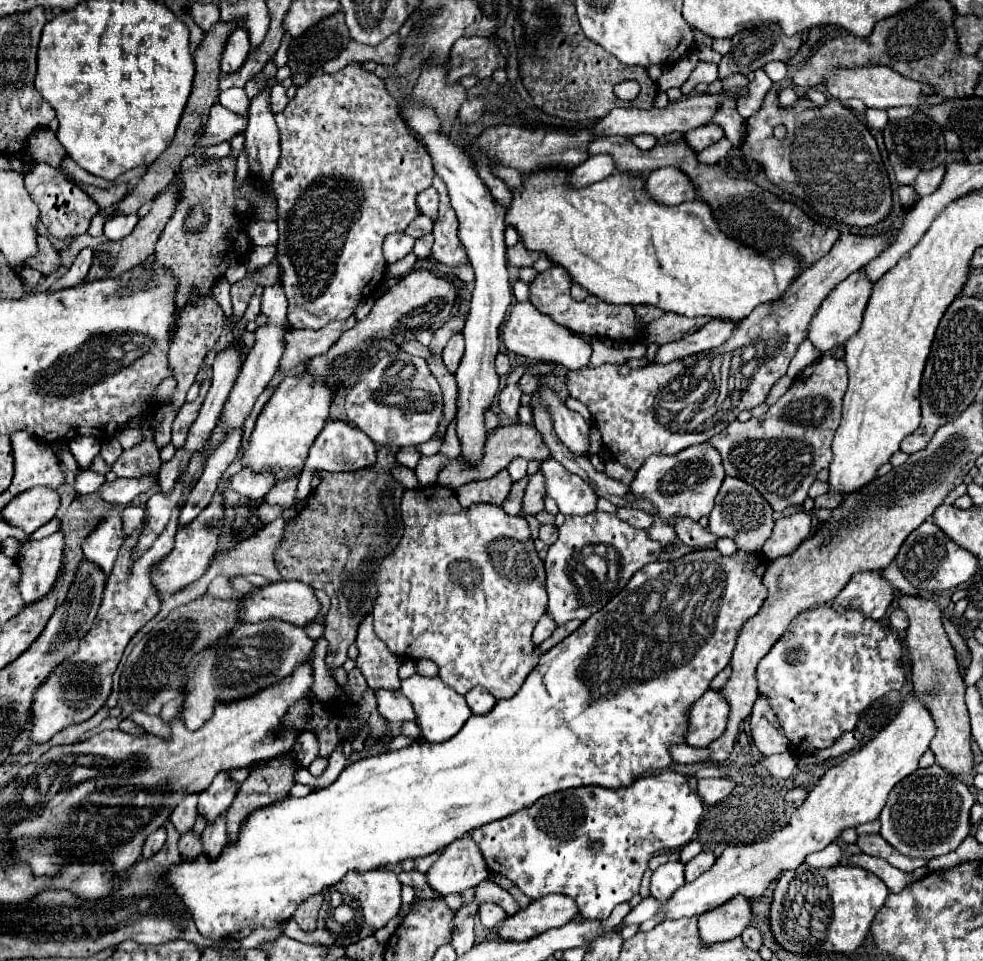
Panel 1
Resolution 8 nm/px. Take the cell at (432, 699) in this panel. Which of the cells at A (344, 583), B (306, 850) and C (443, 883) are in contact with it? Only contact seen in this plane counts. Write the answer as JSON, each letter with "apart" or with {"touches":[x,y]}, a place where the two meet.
{"A":"apart","B":{"touches":[449,737]},"C":"apart"}

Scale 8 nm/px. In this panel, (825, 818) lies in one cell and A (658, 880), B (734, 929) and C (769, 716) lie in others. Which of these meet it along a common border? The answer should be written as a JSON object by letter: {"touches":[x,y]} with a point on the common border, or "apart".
{"A":{"touches":[667,897]},"B":{"touches":[726,901]},"C":"apart"}

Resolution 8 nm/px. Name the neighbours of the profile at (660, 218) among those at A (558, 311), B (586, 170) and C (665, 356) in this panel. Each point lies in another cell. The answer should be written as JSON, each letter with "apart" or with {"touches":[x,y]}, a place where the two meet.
{"A":{"touches":[608,302]},"B":{"touches":[587,185]},"C":{"touches":[727,318]}}

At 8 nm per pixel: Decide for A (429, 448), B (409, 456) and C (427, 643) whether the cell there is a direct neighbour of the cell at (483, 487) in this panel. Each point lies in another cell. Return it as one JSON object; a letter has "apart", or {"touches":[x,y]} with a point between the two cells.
{"A":"apart","B":"apart","C":{"touches":[473,504]}}

